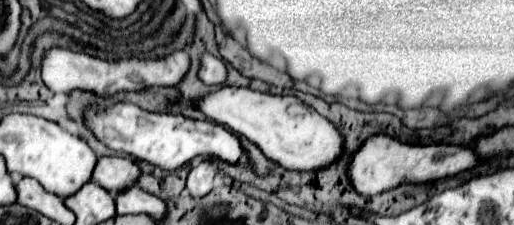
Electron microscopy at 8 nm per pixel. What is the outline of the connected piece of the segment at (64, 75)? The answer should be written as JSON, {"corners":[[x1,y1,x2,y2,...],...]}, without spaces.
{"corners":[[54,47,46,51,44,61,42,61,42,79,46,87,54,93,72,93,74,89,78,91,88,91,98,97,112,97,122,91,142,91,146,87,174,87,178,85,188,69,190,69,190,55,184,51,176,51,166,59,158,61,144,61,144,59,128,59,128,61,102,61,94,59,86,53,76,53,68,49]]}

